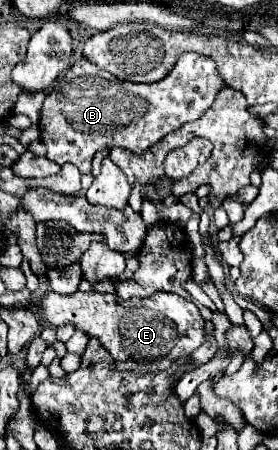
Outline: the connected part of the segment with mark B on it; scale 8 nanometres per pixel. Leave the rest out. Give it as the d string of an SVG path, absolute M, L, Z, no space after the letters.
M183 53L177 65L171 69L171 73L153 85L129 83L121 79L117 85L117 77L99 69L91 61L85 61L85 57L81 57L65 75L57 79L55 87L47 93L43 103L39 129L41 129L41 141L47 145L47 159L51 159L57 165L73 163L81 173L89 173L91 161L97 151L121 147L125 151L131 151L133 155L141 155L145 153L145 149L161 141L161 137L173 133L177 127L199 119L205 113L205 109L213 105L217 93L223 87L225 81L221 81L221 75L217 73L213 59L197 53Z

